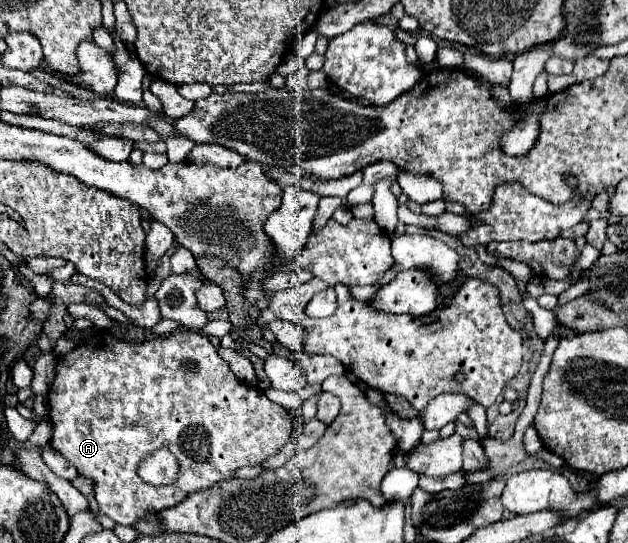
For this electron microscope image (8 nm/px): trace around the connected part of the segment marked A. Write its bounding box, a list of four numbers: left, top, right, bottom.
[48,330,292,526]

